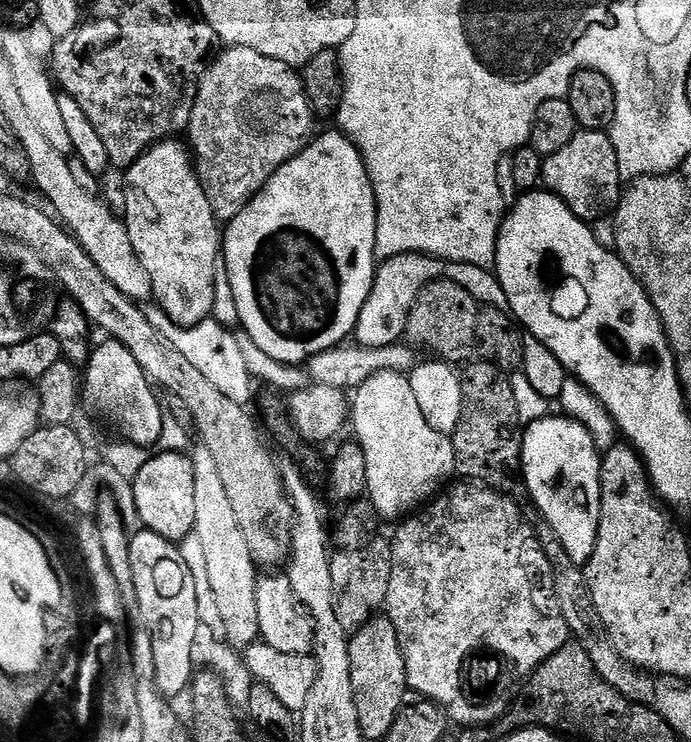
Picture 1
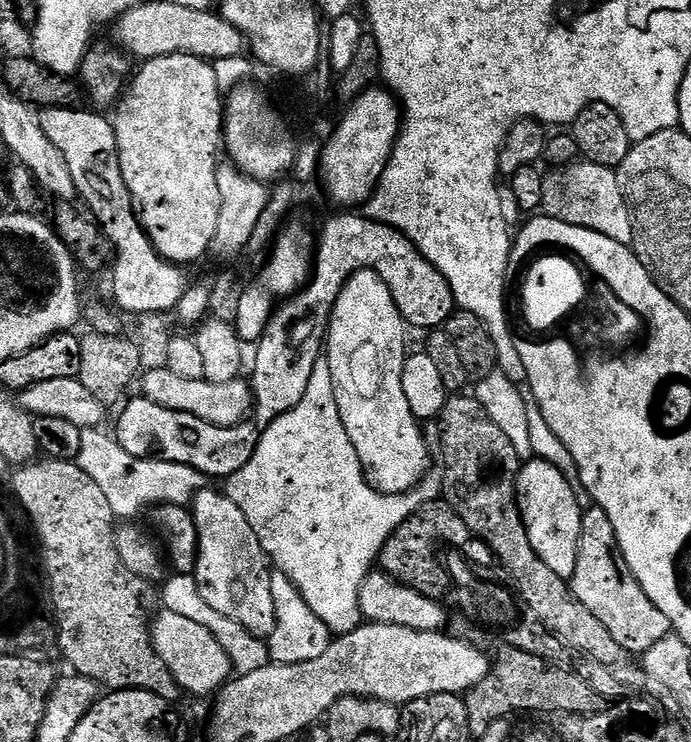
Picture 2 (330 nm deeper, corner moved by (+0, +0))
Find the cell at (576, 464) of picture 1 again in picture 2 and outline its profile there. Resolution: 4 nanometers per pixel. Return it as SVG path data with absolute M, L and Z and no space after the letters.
M533 458L521 467L516 477L516 498L520 502L520 515L530 538L530 546L558 574L558 578L571 581L578 558L578 534L582 530L583 511L570 482L558 467L548 461Z

